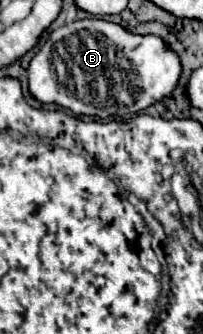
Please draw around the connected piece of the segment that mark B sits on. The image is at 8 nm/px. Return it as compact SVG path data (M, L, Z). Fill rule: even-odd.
M102 19L74 21L70 25L56 29L48 41L50 45L58 43L54 45L54 53L50 53L50 65L54 65L54 73L46 73L46 43L44 43L44 47L32 59L28 69L30 93L40 103L56 103L74 111L76 115L106 119L114 115L138 113L154 105L156 101L168 97L176 89L178 79L182 75L178 53L162 37L136 35L110 21Z

